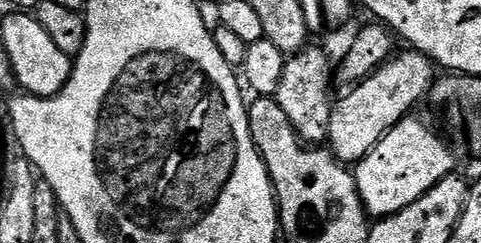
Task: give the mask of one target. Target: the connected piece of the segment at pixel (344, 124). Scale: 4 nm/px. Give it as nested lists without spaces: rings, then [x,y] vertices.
[[[409,48],[406,54],[398,53],[390,57],[368,78],[356,83],[350,94],[345,94],[336,99],[331,112],[331,124],[329,125],[328,149],[342,164],[356,164],[362,162],[369,155],[371,148],[387,136],[399,125],[404,118],[410,117],[413,110],[428,95],[435,81],[434,63],[429,61],[426,54],[420,54],[417,50]]]

